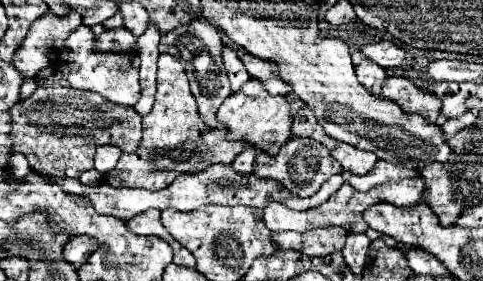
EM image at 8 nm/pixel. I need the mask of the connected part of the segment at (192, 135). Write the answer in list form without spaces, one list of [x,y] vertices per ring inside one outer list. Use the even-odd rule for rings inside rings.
[[[160,54],[156,102],[150,114],[142,118],[140,148],[136,154],[122,154],[116,168],[104,176],[104,182],[112,186],[140,186],[148,190],[160,190],[184,172],[200,172],[216,162],[230,164],[244,148],[246,142],[228,142],[224,126],[208,130],[204,122],[200,122],[196,100],[182,64],[170,54]]]

